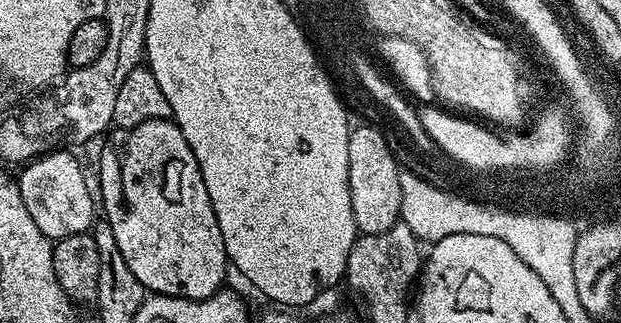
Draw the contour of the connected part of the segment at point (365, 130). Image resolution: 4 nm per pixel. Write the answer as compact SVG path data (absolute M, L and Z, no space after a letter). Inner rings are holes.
M370 123L361 124L356 124L349 135L349 195L356 230L363 235L377 235L381 231L389 231L389 227L400 220L401 165L379 128Z

